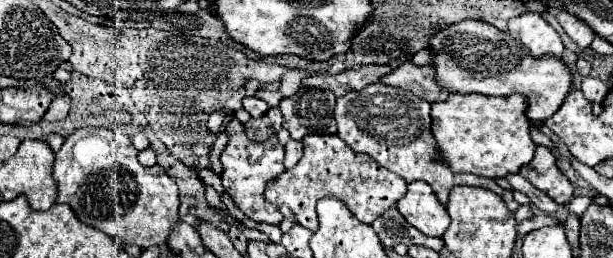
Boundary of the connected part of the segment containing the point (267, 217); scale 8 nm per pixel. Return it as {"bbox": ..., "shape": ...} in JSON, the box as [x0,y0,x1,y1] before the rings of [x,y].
{"bbox":[221,119,285,225],"shape":[[[231,119],[225,125],[225,133],[229,137],[227,147],[221,153],[221,163],[223,163],[223,187],[229,193],[229,197],[235,201],[235,205],[255,223],[265,223],[265,225],[279,225],[283,221],[283,215],[279,209],[271,203],[265,201],[263,191],[269,179],[277,177],[279,173],[285,171],[283,157],[285,157],[285,147],[279,143],[277,135],[271,135],[267,141],[251,141],[245,135],[245,125],[239,119]]]}

